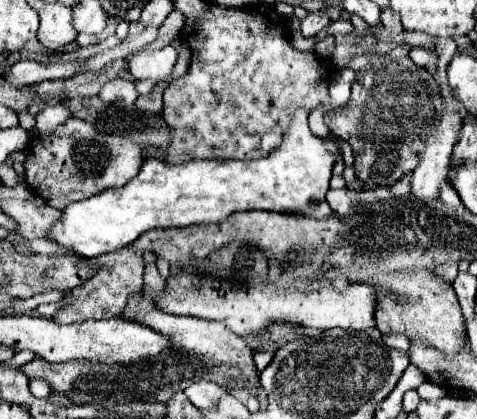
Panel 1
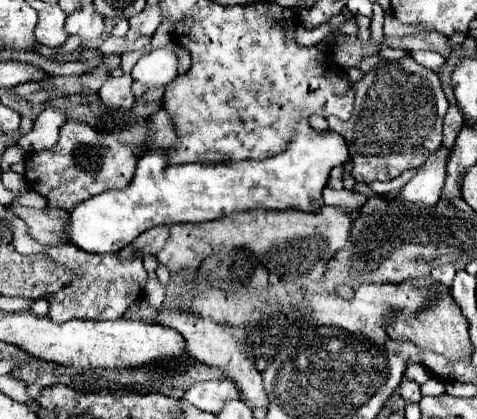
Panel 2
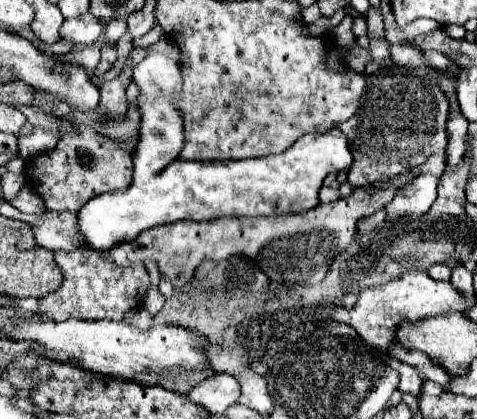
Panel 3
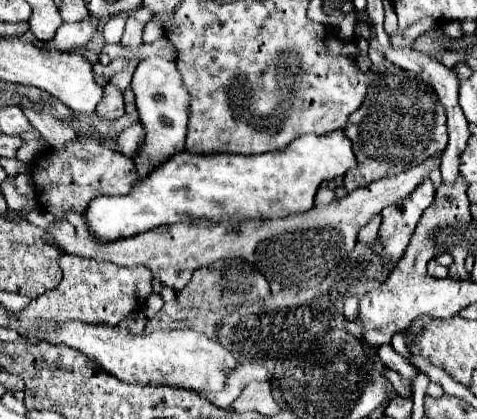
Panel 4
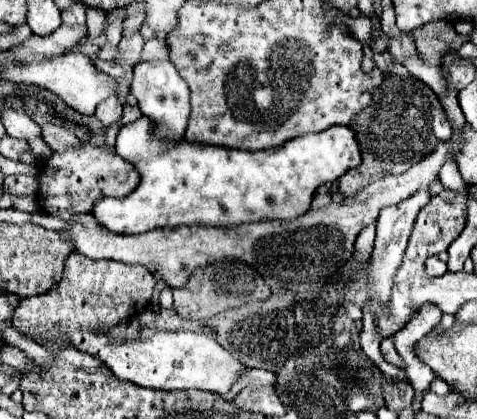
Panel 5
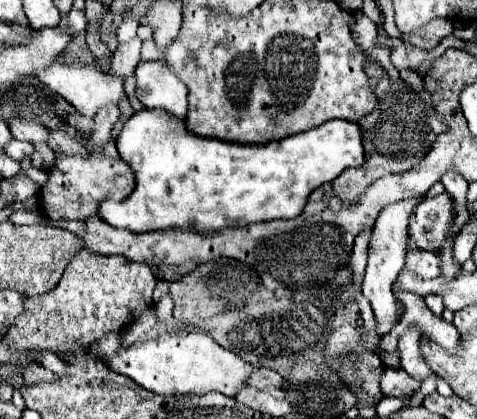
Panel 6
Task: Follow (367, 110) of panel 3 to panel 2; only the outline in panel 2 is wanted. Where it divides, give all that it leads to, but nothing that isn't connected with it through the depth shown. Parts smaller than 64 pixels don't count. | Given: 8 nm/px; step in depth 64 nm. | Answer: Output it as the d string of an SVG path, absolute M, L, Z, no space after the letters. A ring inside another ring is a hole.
M380 60L380 64L372 72L366 72L364 78L354 84L356 102L350 120L344 122L328 120L330 130L344 136L350 150L354 150L350 152L350 156L354 158L358 168L352 168L352 174L356 182L364 182L364 184L370 184L374 180L388 182L398 178L406 170L414 170L422 166L426 156L442 144L442 120L448 110L448 100L440 88L440 78L432 70L416 64L414 60L410 60L410 66L406 60L394 62L394 68L384 68L386 64L388 60Z

